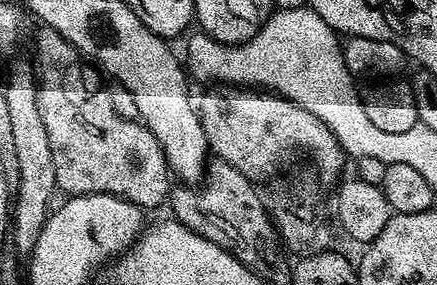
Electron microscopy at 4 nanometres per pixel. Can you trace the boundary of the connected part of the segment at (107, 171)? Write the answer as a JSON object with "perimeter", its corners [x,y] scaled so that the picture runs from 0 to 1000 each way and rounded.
{"perimeter":[[[87,98],[85,200],[80,228],[89,246],[89,389],[98,389],[98,432],[108,442],[108,502],[117,502],[117,558],[126,558],[130,660],[158,691],[233,677],[272,688],[316,719],[325,740],[343,740],[357,719],[375,723],[391,674],[391,596],[368,505],[355,474],[332,449],[320,421],[281,425],[272,411],[243,404],[222,425],[213,453],[213,242],[211,225],[176,228],[190,214],[190,189],[124,102]]]}

